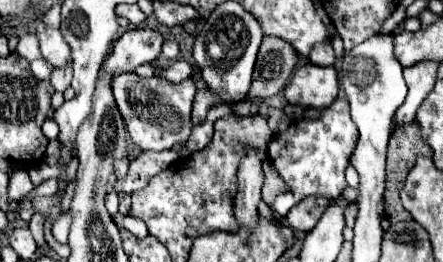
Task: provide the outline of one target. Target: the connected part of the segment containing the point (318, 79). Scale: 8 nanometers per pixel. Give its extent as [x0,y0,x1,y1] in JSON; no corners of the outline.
[284,64,338,108]

